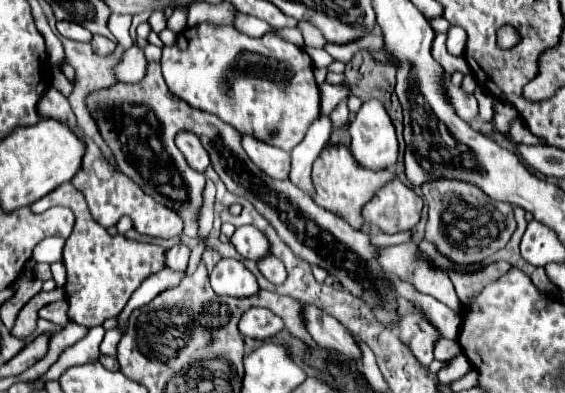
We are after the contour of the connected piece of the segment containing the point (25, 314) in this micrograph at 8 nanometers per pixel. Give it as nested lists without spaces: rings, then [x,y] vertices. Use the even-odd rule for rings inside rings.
[[[55,287],[55,289],[49,291],[49,293],[45,293],[45,291],[37,293],[37,295],[19,311],[19,315],[17,315],[17,337],[27,337],[27,335],[31,335],[31,333],[35,331],[37,311],[39,311],[43,305],[64,298],[65,291],[61,287]]]

